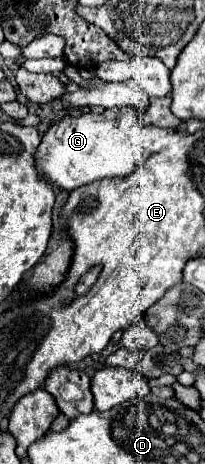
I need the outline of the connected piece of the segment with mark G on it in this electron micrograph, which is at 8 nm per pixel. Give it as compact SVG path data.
M110 108L102 114L89 112L78 118L64 116L42 136L36 152L38 172L68 192L90 184L92 180L130 174L134 170L134 158L130 152L128 132L138 120L140 114L134 108Z

